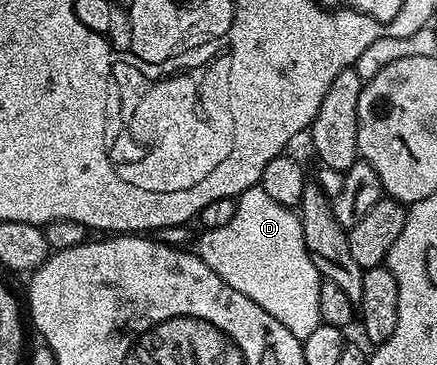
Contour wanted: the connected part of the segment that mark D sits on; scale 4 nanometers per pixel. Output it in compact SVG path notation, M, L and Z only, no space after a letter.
M256 185L245 189L245 193L235 199L235 212L229 225L203 231L200 236L193 244L195 254L205 261L205 265L209 265L209 269L213 269L213 273L217 273L217 277L221 277L221 281L225 281L225 285L233 285L233 289L237 289L237 293L245 293L249 301L257 301L269 317L277 317L277 321L281 321L281 325L285 325L285 329L289 329L289 333L300 341L319 327L321 309L317 306L317 293L321 276L305 249L301 221L292 208L277 205L277 201L273 201L263 187Z

